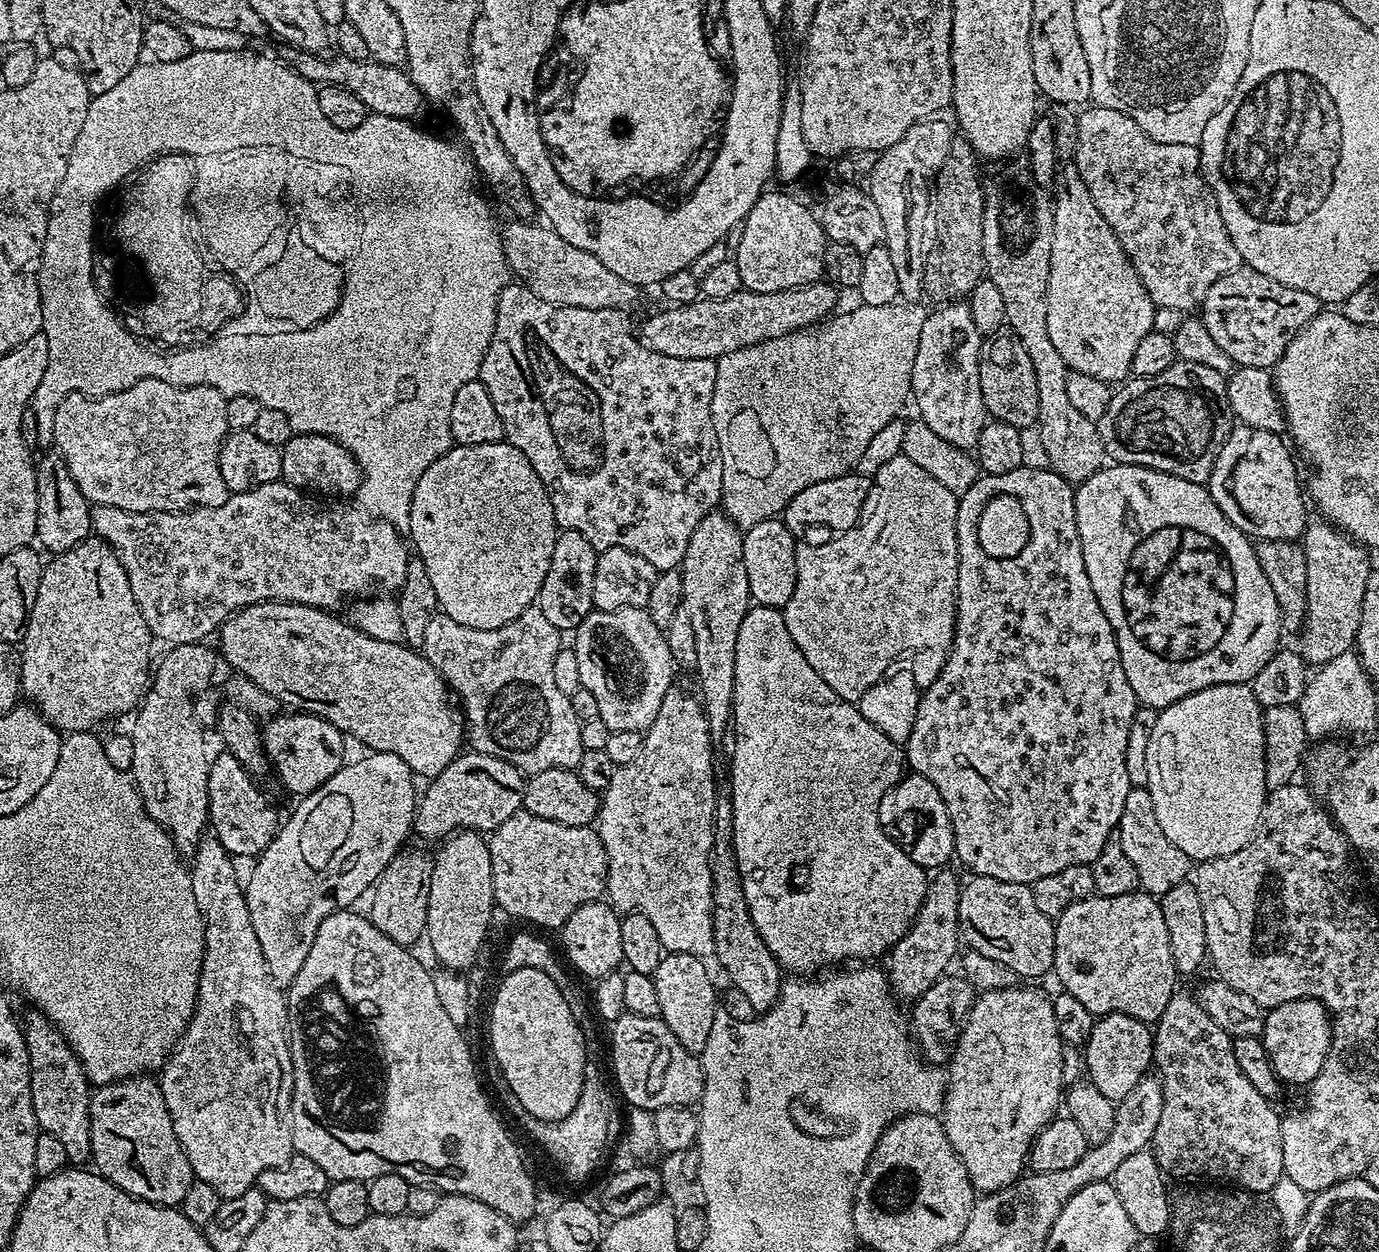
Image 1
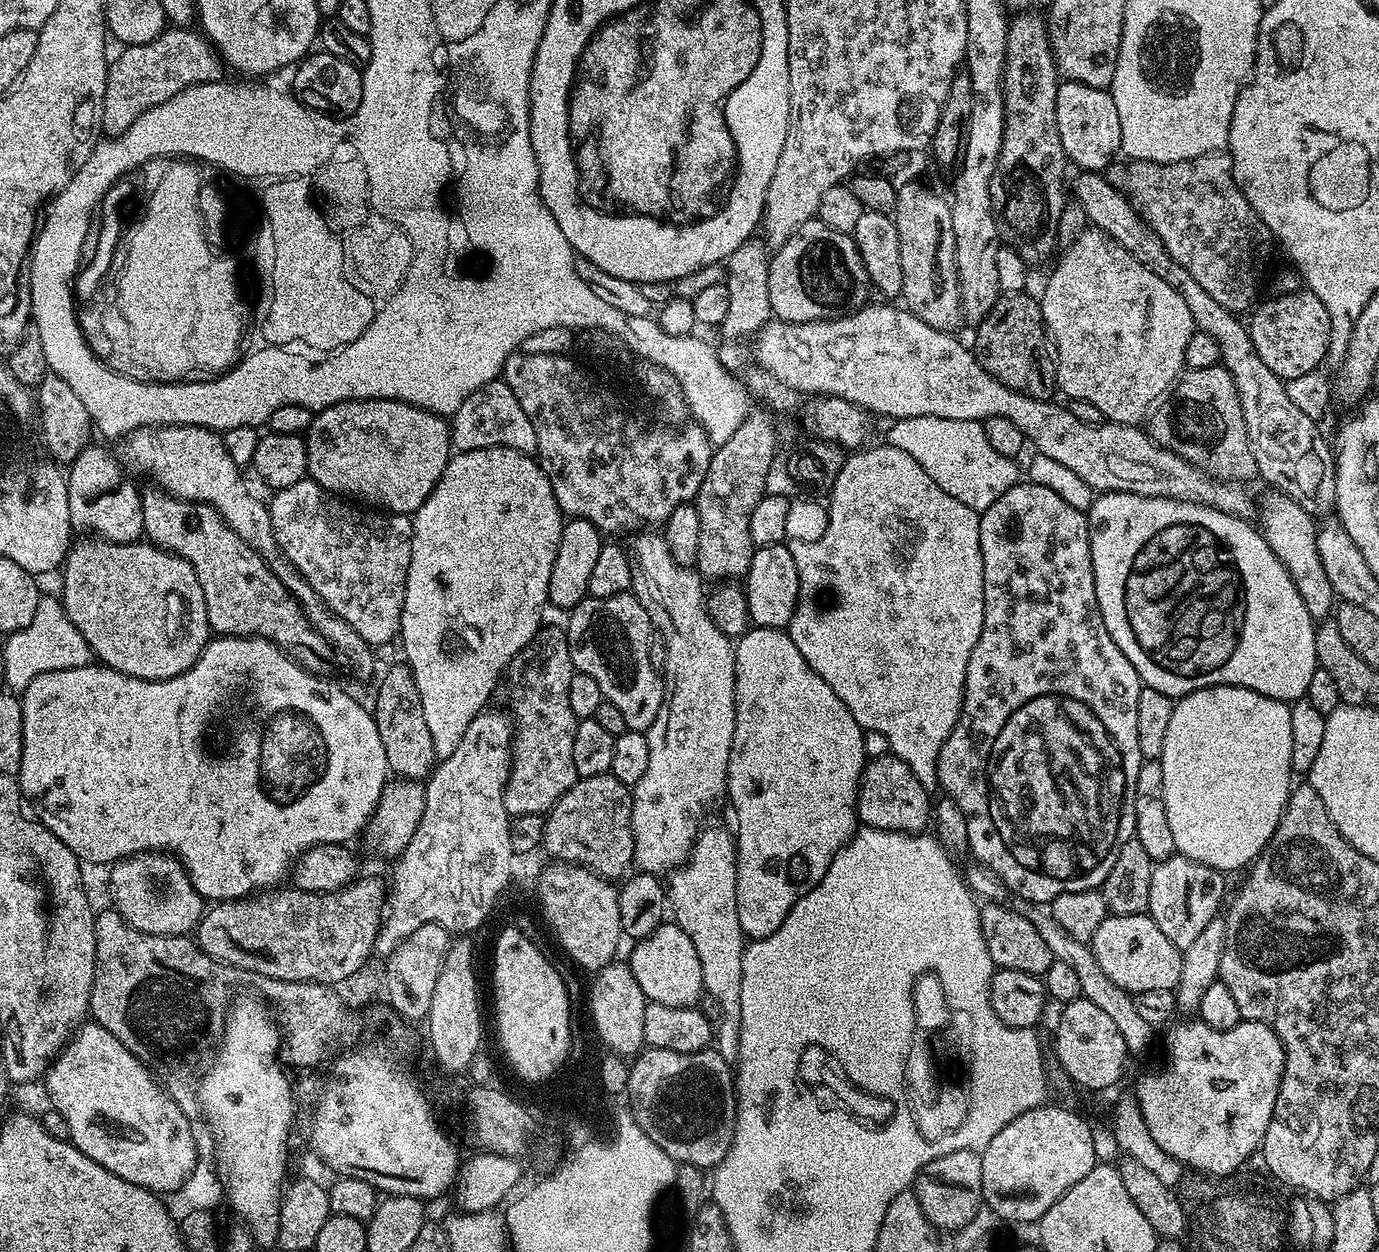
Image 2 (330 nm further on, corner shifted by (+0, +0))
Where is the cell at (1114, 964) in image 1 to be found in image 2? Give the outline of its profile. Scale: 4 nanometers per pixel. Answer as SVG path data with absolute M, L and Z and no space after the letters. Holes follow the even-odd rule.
M1109 914L1098 926L1098 934L1094 934L1090 945L1093 954L1098 958L1098 966L1106 970L1110 982L1125 988L1130 994L1146 991L1175 989L1182 962L1181 949L1175 948L1158 930L1151 916L1114 916Z

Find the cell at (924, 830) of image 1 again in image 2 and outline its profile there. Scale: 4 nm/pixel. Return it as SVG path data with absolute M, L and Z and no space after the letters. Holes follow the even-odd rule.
M894 755L877 756L867 761L860 777L860 794L856 798L856 814L861 825L883 832L920 834L929 827L933 801L928 801L929 789L910 770L906 762ZM926 827L927 828L924 828Z

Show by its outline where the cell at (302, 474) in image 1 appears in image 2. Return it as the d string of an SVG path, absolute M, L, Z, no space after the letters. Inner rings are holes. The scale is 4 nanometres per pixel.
M343 400L337 404L332 404L329 408L321 408L313 415L312 424L306 433L304 445L308 455L308 476L316 483L341 498L351 498L353 501L363 502L365 505L373 504L373 506L368 506L376 510L387 510L392 514L415 514L422 507L426 502L426 498L430 498L438 478L442 478L442 470L446 470L450 453L453 451L450 439L450 424L445 417L438 416L426 408L415 408L413 404L407 404L401 400Z

